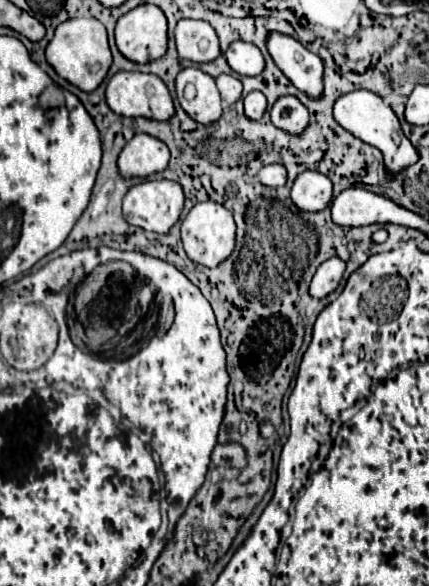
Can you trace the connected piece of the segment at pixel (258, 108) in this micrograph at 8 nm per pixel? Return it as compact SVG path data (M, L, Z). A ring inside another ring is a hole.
M249 92L245 98L245 116L251 120L259 120L265 110L267 110L267 98L263 96L263 92Z

